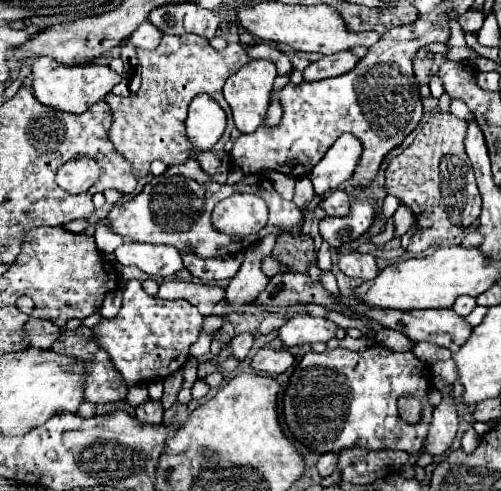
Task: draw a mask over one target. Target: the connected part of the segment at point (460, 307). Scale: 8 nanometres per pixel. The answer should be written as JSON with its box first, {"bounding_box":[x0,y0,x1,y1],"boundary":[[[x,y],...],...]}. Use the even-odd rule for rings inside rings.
{"bounding_box":[453,297,475,317],"boundary":[[[459,297],[455,303],[453,303],[453,311],[461,317],[467,317],[471,311],[475,309],[475,297]]]}

